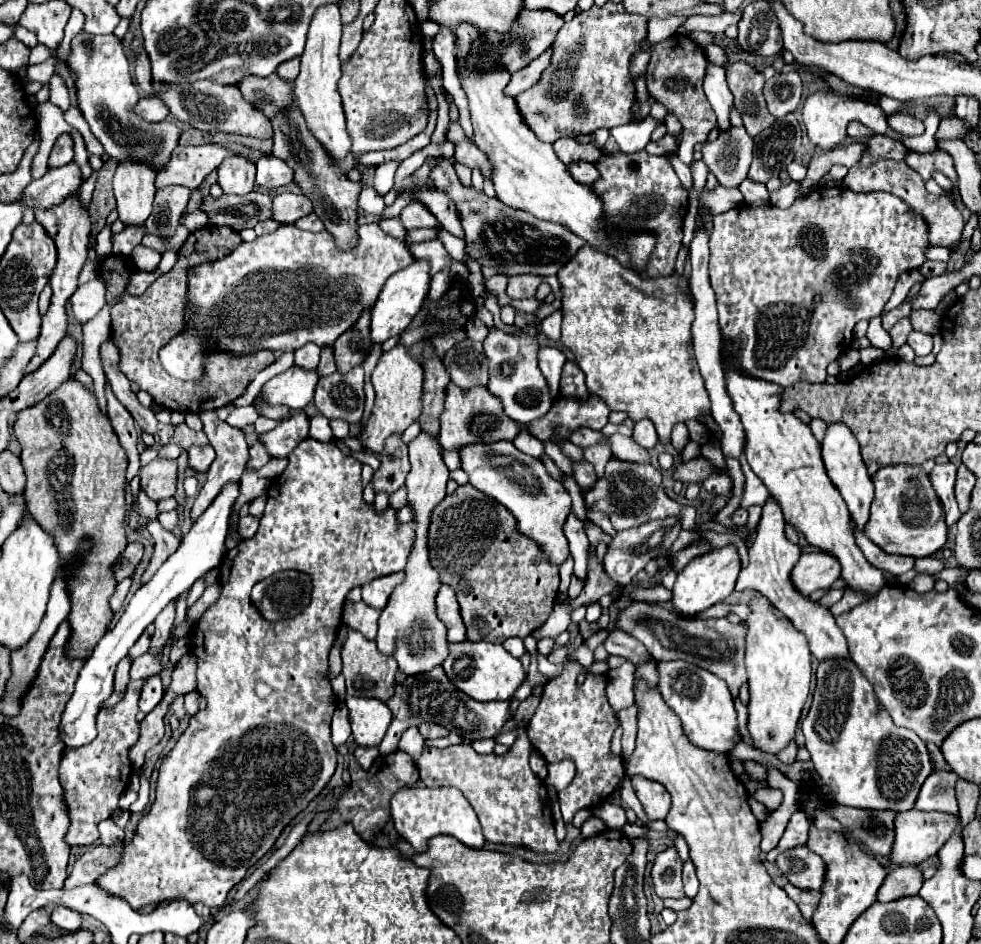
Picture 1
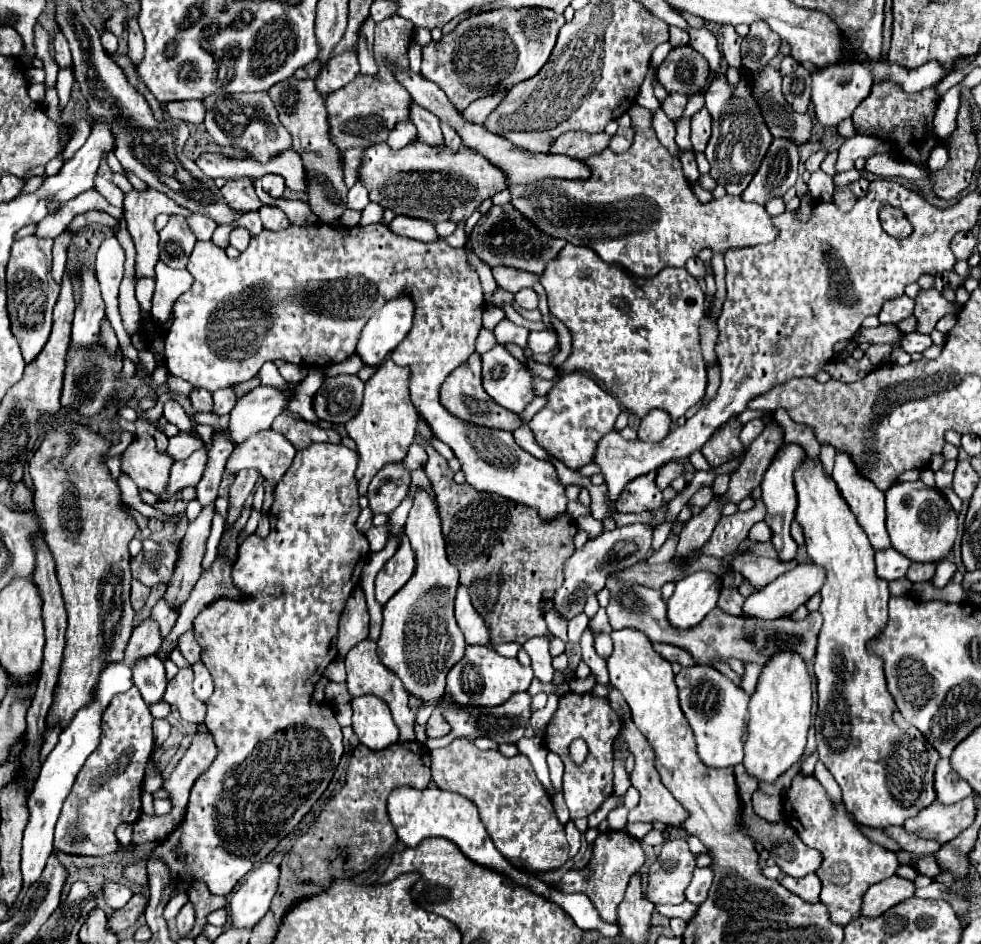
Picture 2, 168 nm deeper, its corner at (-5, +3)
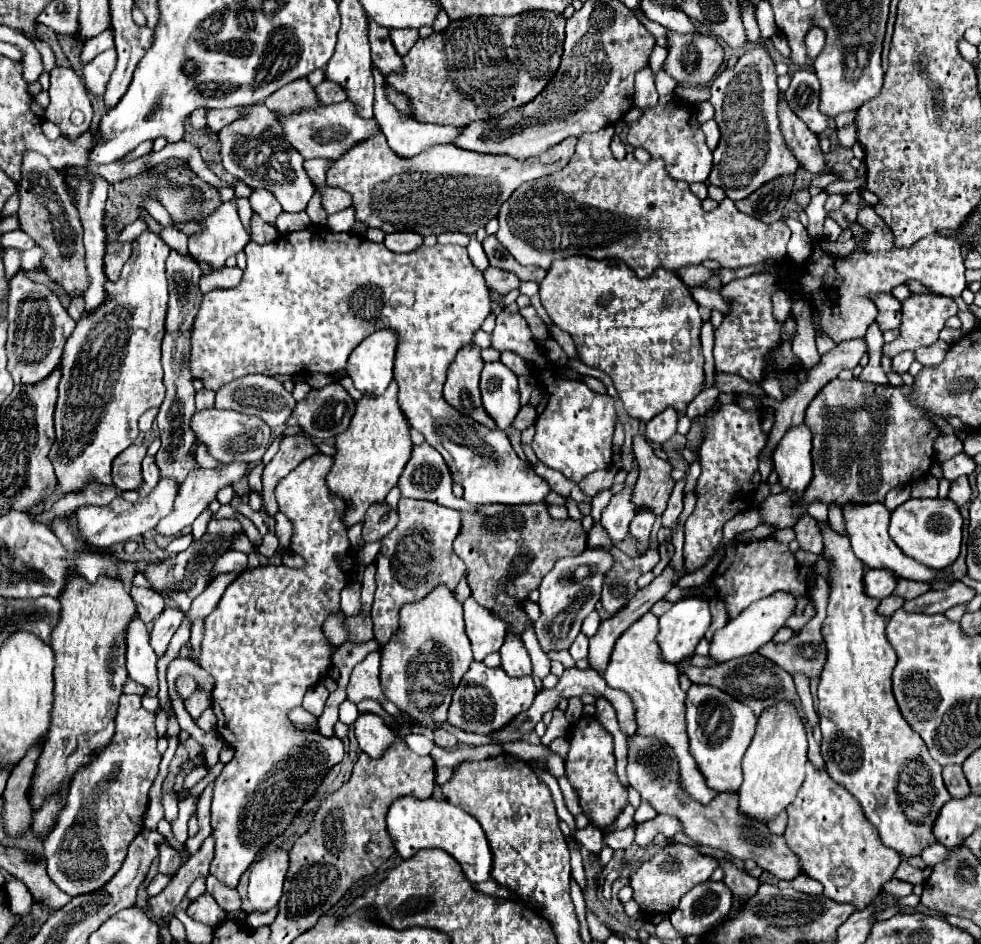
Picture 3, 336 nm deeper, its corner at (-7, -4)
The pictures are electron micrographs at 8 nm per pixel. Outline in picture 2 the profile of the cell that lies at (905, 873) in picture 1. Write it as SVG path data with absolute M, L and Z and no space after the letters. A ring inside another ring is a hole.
M892 875L888 879L872 885L866 891L866 897L864 897L864 903L862 903L862 915L878 917L886 909L894 907L896 903L902 903L902 901L910 899L914 895L914 891L916 891L914 881Z

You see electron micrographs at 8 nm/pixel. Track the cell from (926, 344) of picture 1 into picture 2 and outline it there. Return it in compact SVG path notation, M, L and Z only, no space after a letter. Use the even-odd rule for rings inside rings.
M906 333L902 339L902 347L906 353L922 353L924 349L928 349L932 345L932 337L926 333Z

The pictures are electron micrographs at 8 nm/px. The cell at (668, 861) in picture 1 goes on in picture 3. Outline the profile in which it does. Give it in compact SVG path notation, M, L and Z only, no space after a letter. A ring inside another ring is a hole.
M670 840L650 860L642 862L640 868L630 876L632 898L646 916L670 914L678 906L680 898L688 890L692 890L696 884L702 884L704 880L708 880L716 868L718 868L716 858L702 854L694 846L686 846L686 844L678 844L678 842Z

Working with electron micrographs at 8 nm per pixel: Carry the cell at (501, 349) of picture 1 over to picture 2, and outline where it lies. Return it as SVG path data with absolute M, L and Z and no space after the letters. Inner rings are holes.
M502 345L482 355L482 383L486 393L502 407L522 413L534 399L534 375Z

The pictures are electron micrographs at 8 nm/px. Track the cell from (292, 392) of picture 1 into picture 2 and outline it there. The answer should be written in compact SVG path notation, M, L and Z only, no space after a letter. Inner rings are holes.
M286 383L284 389L272 385L258 385L248 395L236 401L230 411L230 431L232 441L242 443L252 433L270 429L274 417L286 411L298 383Z

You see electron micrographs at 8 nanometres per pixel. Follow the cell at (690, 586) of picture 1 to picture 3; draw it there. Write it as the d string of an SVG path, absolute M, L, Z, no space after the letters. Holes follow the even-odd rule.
M682 598L678 600L666 614L660 616L660 632L656 636L656 644L660 648L660 658L664 662L678 664L680 660L694 654L696 644L704 638L710 626L710 608L704 598Z

